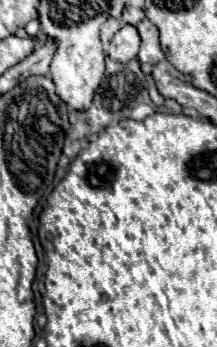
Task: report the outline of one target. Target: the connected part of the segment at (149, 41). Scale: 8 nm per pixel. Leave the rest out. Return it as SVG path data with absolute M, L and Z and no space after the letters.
M142 20L136 28L138 28L140 38L142 38L138 60L144 64L150 64L150 66L164 60L164 52L160 48L158 28L150 20Z

